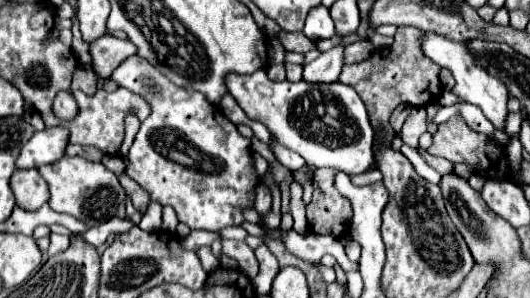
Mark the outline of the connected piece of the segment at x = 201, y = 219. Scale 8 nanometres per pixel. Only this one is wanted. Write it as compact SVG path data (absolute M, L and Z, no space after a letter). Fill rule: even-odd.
M139 55L125 59L113 71L111 79L115 79L119 87L127 87L129 91L143 95L151 105L151 115L141 123L139 133L129 149L131 165L127 167L127 175L131 175L131 179L137 181L153 201L171 205L179 221L189 229L221 231L231 225L241 225L241 209L253 207L253 187L259 183L251 163L251 141L241 137L237 127L219 109L215 109L215 105L207 103L205 95L175 87L175 83L159 75L159 71Z

